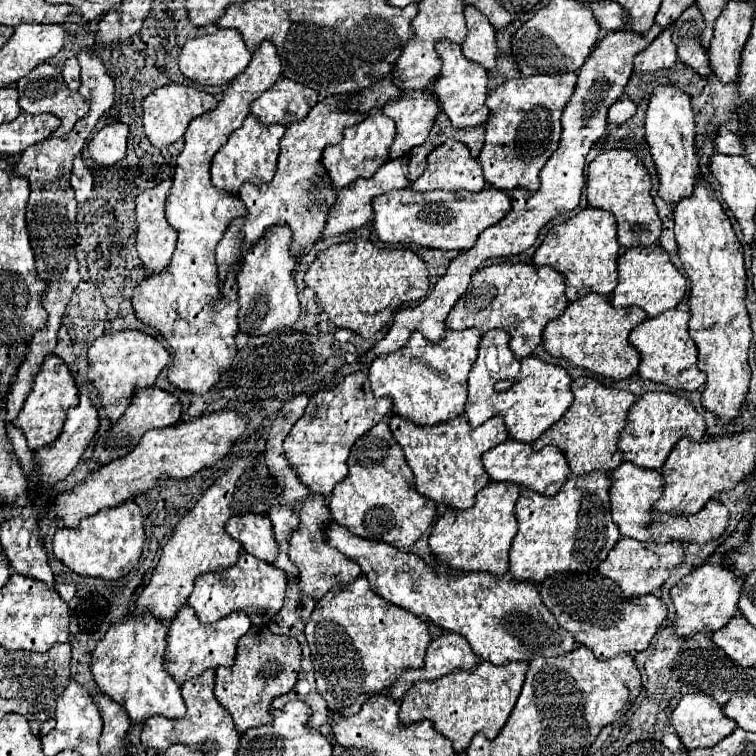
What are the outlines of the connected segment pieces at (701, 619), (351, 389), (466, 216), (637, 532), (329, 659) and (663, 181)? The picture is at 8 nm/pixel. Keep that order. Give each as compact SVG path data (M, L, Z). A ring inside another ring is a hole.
M745 516L737 530L721 544L721 548L715 550L715 554L711 556L711 560L703 566L699 566L697 570L693 570L691 574L683 576L673 588L671 588L671 600L675 604L675 620L673 620L673 630L677 636L693 636L699 632L715 632L719 628L723 628L731 616L735 616L737 612L737 602L741 596L741 584L743 578L735 576L733 572L729 572L727 568L721 566L721 556L727 550L733 550L737 546L743 544L745 540L745 532L749 530L751 522L749 516Z
M361 368L347 374L339 384L317 390L311 396L305 414L295 422L283 442L287 460L295 468L299 480L311 492L329 496L333 486L347 476L347 456L355 440L377 426L389 412L391 398L375 398L369 388L369 378Z
M485 186L479 192L415 192L411 188L403 188L377 196L373 200L373 210L373 228L383 242L417 244L441 250L469 250L485 228L497 224L511 210L511 198L505 190L493 186Z
M621 462L619 468L615 468L611 472L611 514L615 524L621 530L621 536L627 538L635 538L635 540L643 540L643 542L671 542L671 540L679 540L679 542L709 542L717 536L721 536L729 524L729 512L727 508L719 502L719 500L709 500L699 514L693 516L671 516L671 514L657 514L653 512L653 502L657 502L663 496L663 474L657 470L649 470L649 468L639 468L631 462Z
M367 576L355 578L351 584L337 584L337 594L325 594L307 626L305 626L305 638L311 648L311 658L315 666L315 680L317 680L317 692L327 700L327 706L331 712L339 712L343 716L353 716L359 712L361 704L375 692L381 692L391 686L391 682L399 676L405 668L421 668L425 650L431 642L429 626L415 614L393 606L379 594L375 594L369 586Z
M657 86L649 98L645 116L645 140L653 156L659 174L659 196L677 204L681 198L691 196L695 174L699 174L699 156L695 150L695 114L691 106L691 96L681 92L677 86Z

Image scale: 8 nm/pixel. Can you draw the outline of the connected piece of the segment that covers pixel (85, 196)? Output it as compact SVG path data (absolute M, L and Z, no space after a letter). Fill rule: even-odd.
M81 156L75 158L75 164L73 164L73 174L71 174L71 186L75 190L75 196L77 196L77 202L83 204L89 200L91 196L91 190L93 190L93 176L91 172L87 170L87 166L83 164Z

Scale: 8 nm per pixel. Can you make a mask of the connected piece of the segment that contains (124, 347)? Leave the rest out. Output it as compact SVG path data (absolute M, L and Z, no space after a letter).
M119 330L113 334L99 336L91 344L87 358L91 364L89 378L99 390L103 408L105 408L109 420L117 422L117 418L129 406L129 400L135 394L135 390L155 384L159 372L169 362L169 352L161 346L161 342L157 338L153 338L149 334L143 334L139 330Z

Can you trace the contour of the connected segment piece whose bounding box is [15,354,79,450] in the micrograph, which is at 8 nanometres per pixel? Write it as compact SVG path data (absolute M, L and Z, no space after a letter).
M49 354L35 376L35 384L31 394L27 396L19 416L15 418L15 426L19 426L27 438L27 444L31 450L39 450L41 446L51 444L63 430L67 410L79 402L79 390L73 382L69 366L55 354Z

